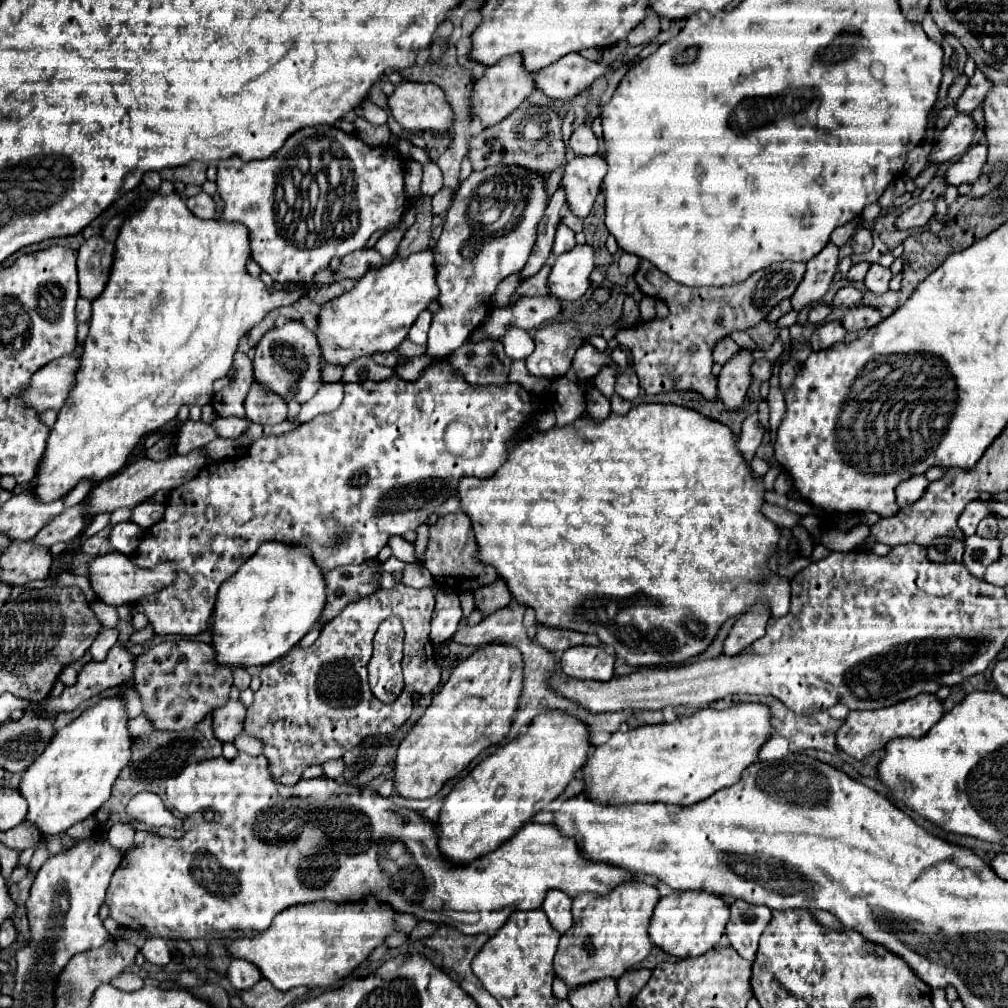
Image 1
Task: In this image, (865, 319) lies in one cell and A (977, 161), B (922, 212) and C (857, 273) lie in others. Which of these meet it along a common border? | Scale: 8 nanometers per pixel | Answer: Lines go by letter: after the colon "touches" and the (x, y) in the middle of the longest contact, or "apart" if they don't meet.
A: apart
B: apart
C: apart

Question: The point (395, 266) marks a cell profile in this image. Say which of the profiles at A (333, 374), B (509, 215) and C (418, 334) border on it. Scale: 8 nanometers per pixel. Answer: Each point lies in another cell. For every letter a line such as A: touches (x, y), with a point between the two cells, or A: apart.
A: touches (333, 363)
B: touches (436, 272)
C: touches (413, 321)

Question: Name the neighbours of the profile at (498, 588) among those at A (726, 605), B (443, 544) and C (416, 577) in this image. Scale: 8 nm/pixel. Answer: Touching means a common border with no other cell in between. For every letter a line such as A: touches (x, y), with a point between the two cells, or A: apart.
A: touches (507, 586)
B: touches (486, 584)
C: apart

